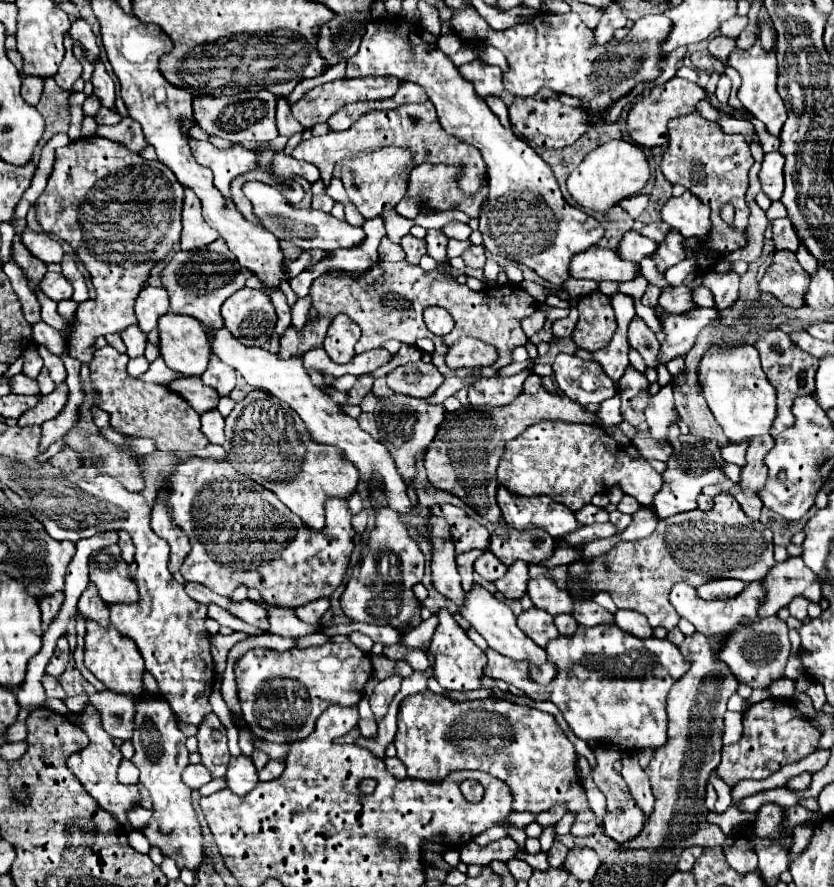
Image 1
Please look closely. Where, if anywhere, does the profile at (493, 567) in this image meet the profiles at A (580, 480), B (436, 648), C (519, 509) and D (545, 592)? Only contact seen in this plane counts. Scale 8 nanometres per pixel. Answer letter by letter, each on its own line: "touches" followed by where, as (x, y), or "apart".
A: apart
B: apart
C: apart
D: apart

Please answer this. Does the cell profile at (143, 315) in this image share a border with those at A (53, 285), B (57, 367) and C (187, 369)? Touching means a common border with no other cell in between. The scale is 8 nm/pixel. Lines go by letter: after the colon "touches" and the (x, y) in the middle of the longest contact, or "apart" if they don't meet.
A: apart
B: apart
C: touches (160, 317)

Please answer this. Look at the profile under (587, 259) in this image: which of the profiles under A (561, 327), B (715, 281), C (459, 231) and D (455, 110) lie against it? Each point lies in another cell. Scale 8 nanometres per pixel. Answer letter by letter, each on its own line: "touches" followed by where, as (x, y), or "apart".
A: apart
B: apart
C: apart
D: touches (575, 254)

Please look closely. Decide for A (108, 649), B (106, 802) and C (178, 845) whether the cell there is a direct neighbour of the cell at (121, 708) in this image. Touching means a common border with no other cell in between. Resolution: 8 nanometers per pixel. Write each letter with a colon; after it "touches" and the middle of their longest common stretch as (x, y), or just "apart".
A: touches (120, 692)
B: touches (100, 720)
C: touches (133, 717)

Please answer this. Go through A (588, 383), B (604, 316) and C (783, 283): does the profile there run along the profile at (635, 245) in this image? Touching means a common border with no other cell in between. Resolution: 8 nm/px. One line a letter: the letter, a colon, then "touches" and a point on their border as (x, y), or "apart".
A: apart
B: apart
C: apart

